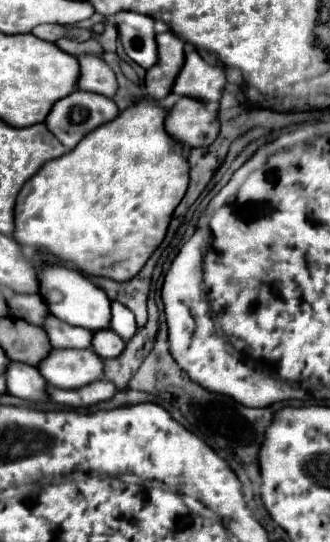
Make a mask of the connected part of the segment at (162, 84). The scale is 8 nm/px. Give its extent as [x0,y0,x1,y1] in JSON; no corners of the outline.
[146,31,184,99]

